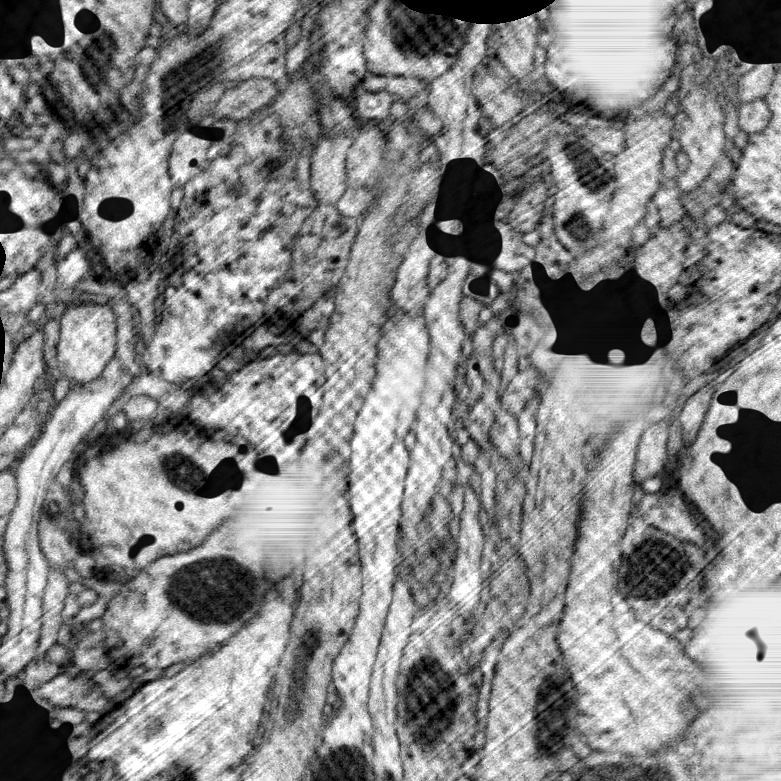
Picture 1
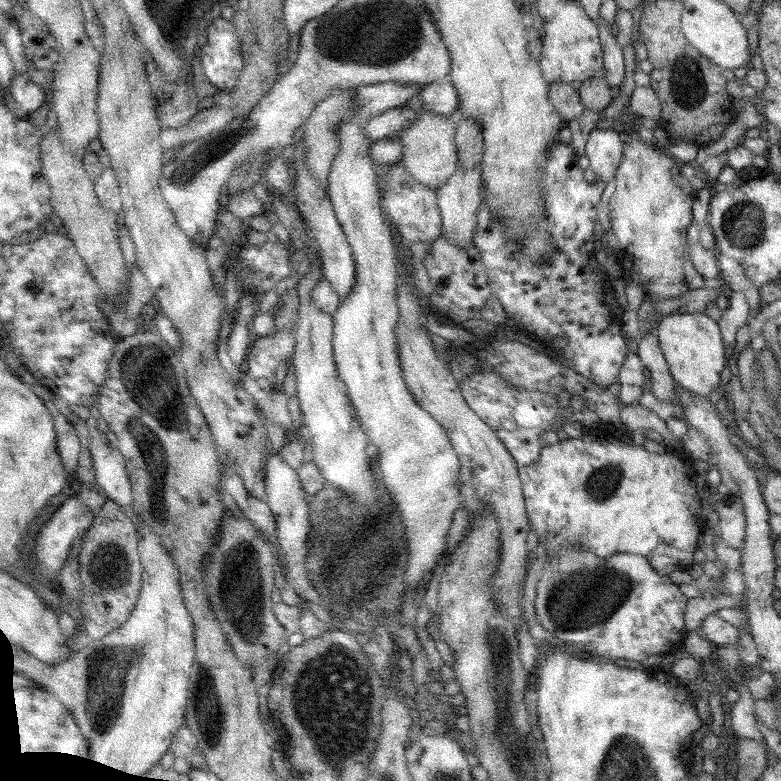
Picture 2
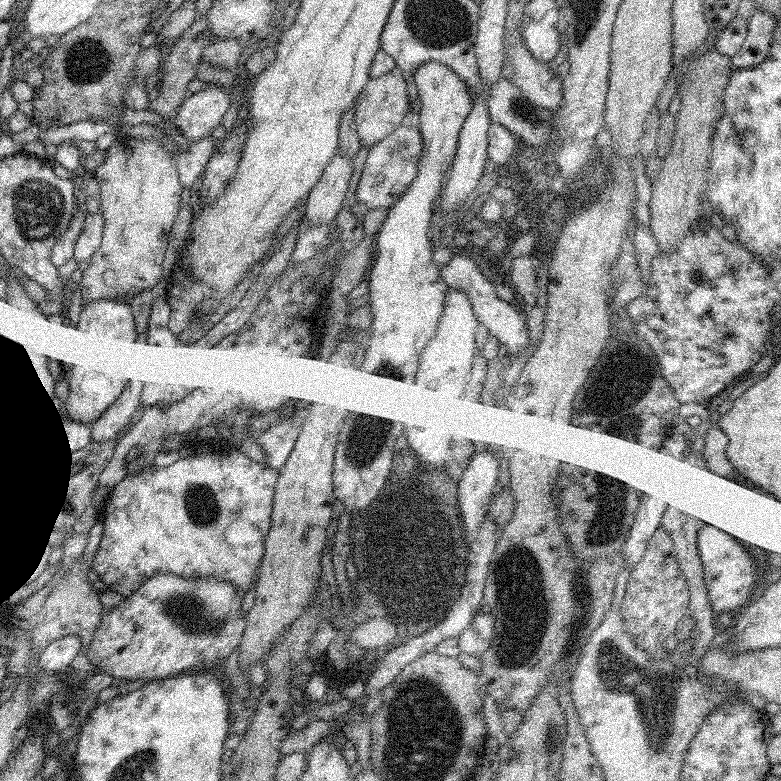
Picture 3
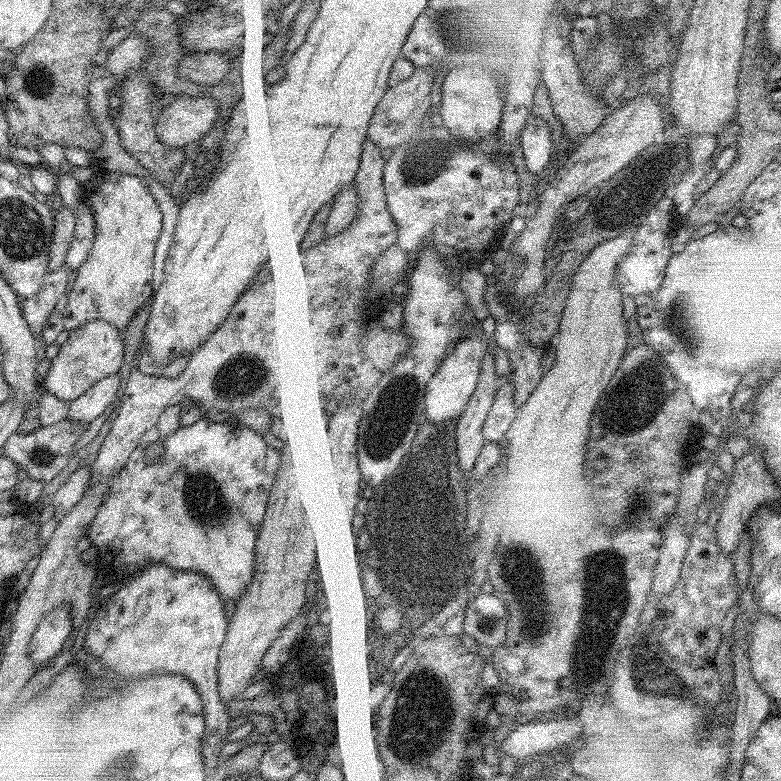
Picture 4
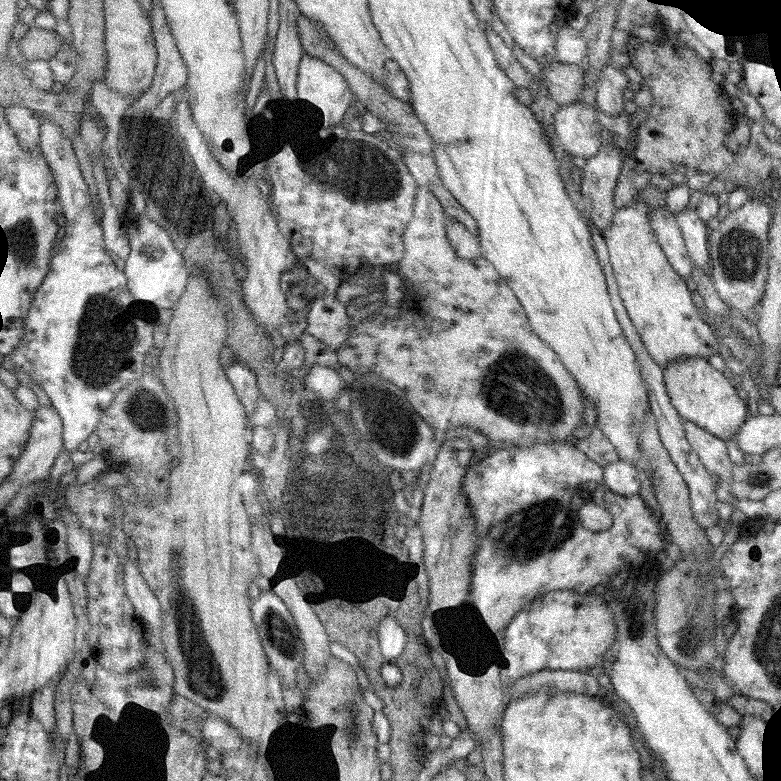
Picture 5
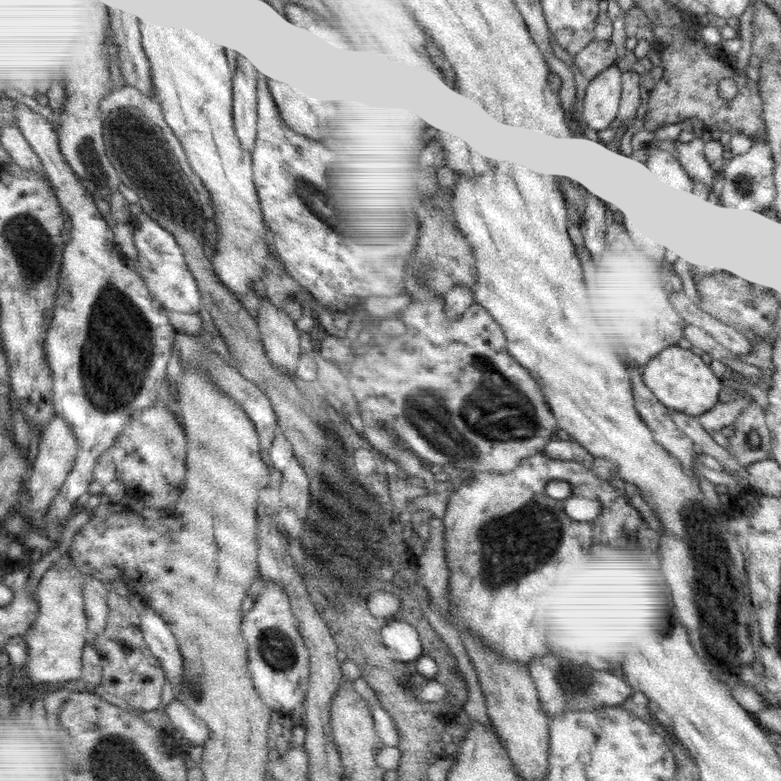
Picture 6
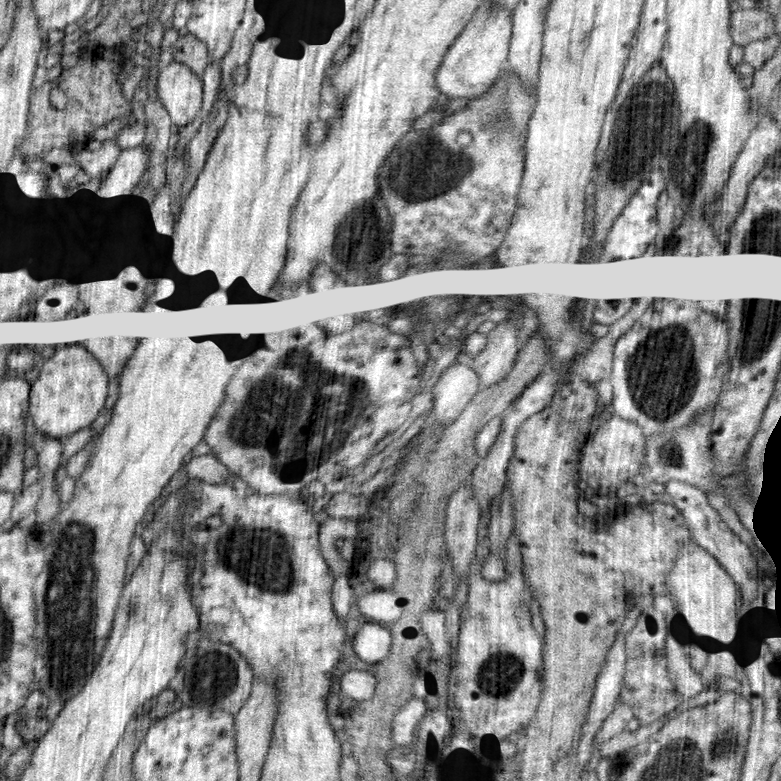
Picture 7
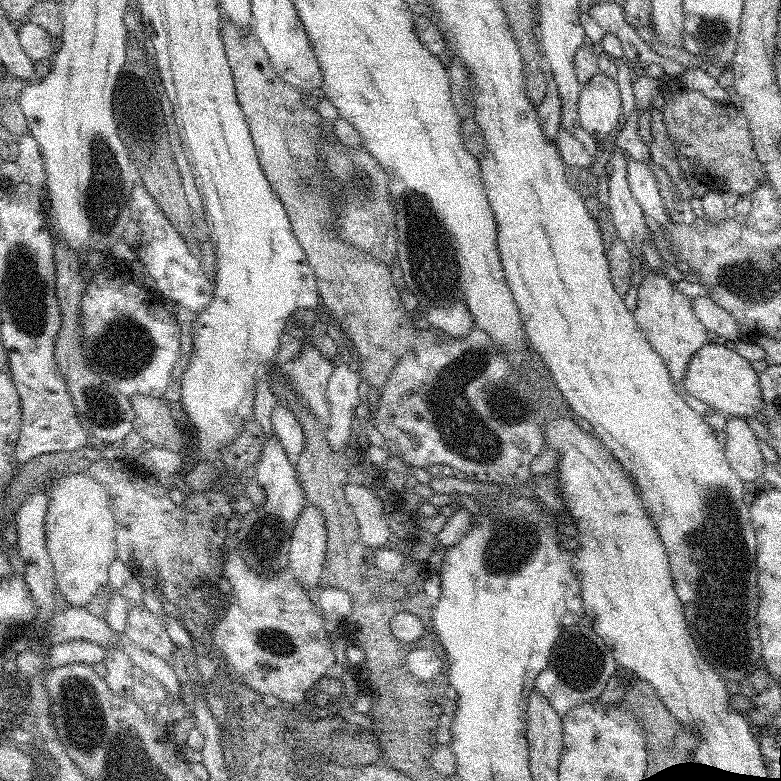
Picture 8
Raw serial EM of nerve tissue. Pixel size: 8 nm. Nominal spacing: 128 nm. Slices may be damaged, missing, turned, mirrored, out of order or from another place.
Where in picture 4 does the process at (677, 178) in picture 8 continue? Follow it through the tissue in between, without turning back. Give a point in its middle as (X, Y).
(64, 220)

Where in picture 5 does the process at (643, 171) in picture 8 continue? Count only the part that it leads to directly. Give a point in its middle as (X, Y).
(664, 224)

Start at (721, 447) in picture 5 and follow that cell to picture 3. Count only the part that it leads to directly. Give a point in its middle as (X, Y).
(117, 420)

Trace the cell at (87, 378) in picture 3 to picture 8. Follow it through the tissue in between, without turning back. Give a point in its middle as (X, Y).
(718, 377)

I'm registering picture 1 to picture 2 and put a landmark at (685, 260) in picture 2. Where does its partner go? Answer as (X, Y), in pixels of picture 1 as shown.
(92, 256)

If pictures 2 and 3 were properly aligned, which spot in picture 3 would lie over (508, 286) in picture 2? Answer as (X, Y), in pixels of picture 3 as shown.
(268, 254)

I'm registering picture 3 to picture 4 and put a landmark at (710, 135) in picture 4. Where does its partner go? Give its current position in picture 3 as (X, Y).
(658, 79)

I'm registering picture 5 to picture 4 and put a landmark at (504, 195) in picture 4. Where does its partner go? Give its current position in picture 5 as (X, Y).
(296, 199)

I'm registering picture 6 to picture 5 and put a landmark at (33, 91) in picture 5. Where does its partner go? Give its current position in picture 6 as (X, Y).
(17, 98)

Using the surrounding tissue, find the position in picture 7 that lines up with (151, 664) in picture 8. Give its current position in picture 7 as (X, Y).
(645, 695)

